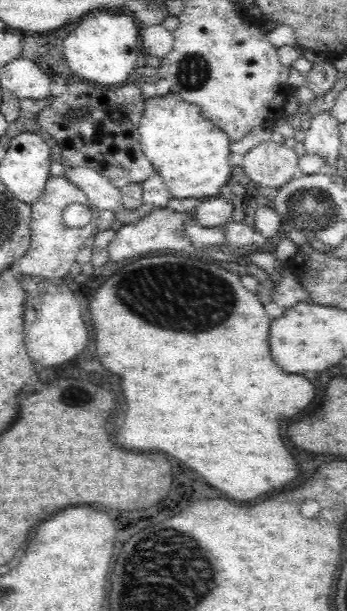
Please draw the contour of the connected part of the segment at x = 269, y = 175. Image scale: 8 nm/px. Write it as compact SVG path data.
M270 139L244 154L240 168L254 184L280 192L283 185L299 175L298 158L292 148Z

